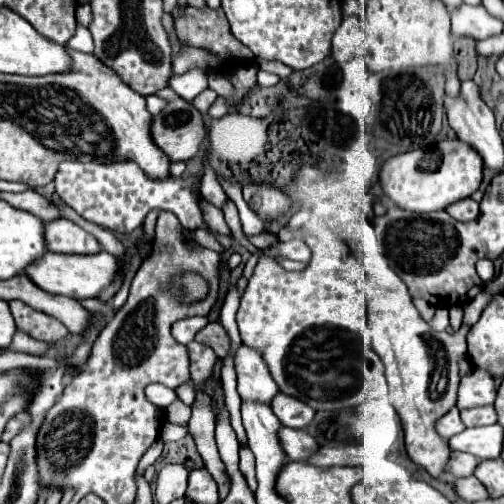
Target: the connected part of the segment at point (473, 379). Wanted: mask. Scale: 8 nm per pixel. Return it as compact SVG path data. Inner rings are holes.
M470 365L468 373L460 379L456 407L458 409L482 407L482 405L492 405L494 401L496 401L494 379L488 375L488 371Z

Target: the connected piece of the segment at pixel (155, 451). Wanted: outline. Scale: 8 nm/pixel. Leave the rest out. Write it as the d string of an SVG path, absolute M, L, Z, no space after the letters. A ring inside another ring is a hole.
M158 438L142 456L137 466L136 472L139 475L144 475L146 467L152 465L156 461L156 459L158 459L161 456L162 450L163 442L161 439Z

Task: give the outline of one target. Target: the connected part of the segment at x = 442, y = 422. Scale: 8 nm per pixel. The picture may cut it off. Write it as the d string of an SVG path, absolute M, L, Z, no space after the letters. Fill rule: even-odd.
M452 407L444 417L440 417L436 421L436 433L442 435L442 437L452 437L456 433L460 433L464 429L464 423L460 423L460 415L458 415L458 409Z

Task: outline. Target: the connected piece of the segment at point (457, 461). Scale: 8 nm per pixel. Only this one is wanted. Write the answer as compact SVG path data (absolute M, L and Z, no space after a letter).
M450 453L446 471L452 477L470 477L478 465L478 459L468 453Z

